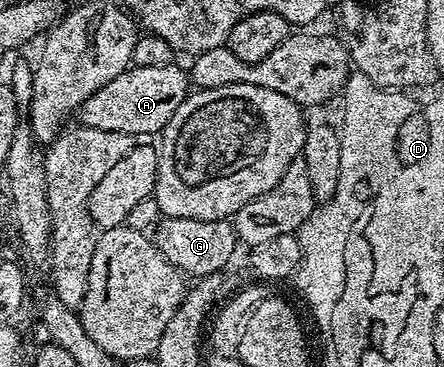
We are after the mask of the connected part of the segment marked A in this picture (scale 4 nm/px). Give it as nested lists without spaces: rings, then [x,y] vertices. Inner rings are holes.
[[[176,62],[165,65],[147,65],[146,67],[130,66],[129,70],[119,73],[119,77],[115,77],[115,81],[107,81],[107,85],[103,85],[103,89],[99,89],[99,93],[93,93],[81,106],[80,122],[87,127],[127,133],[134,137],[153,134],[156,136],[164,131],[167,121],[171,121],[175,109],[179,109],[179,105],[183,105],[186,95],[191,91],[191,79],[186,68],[184,71],[183,68],[177,66]]]

